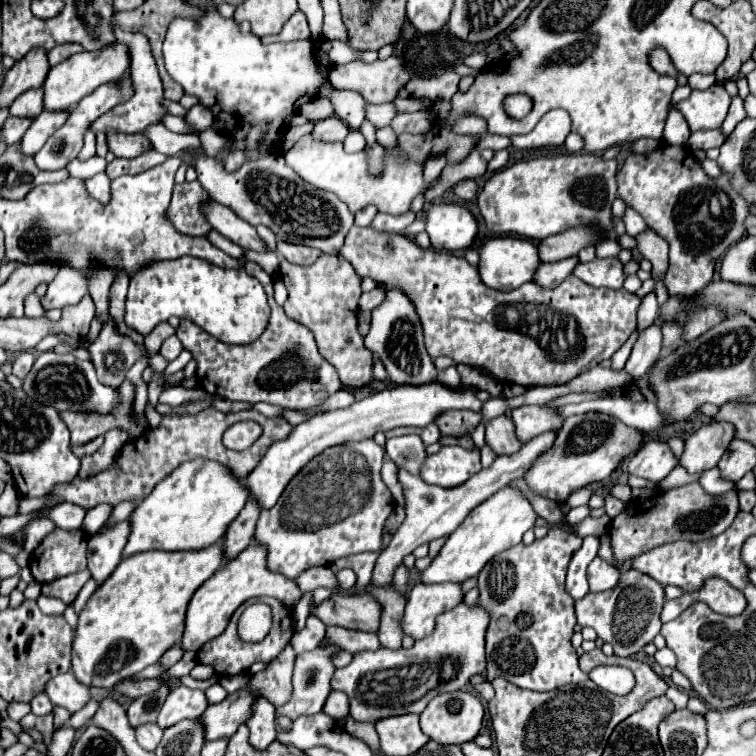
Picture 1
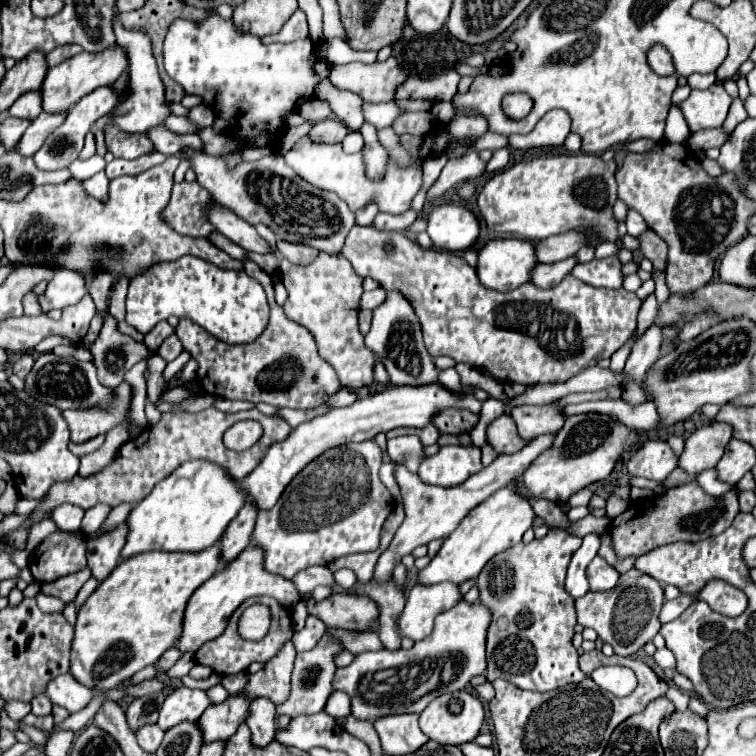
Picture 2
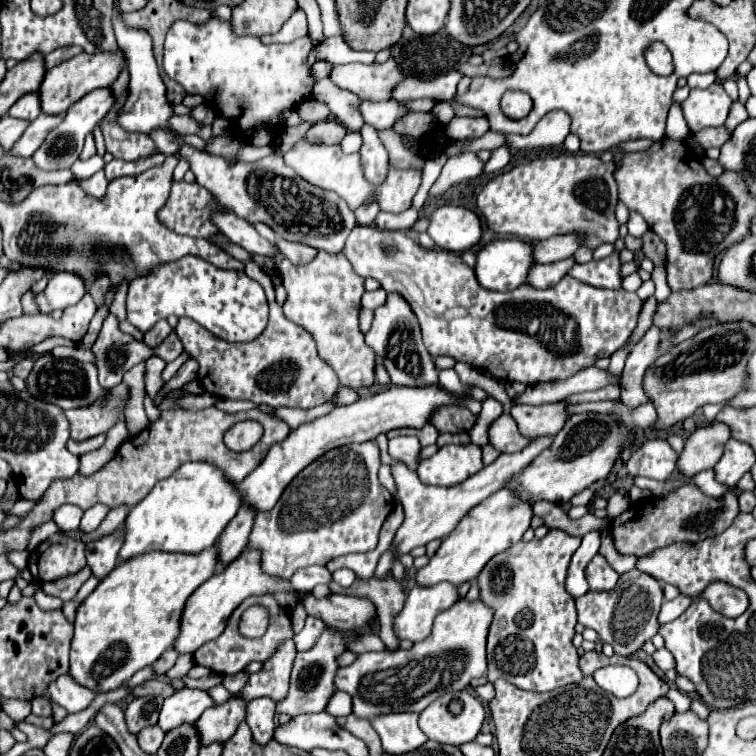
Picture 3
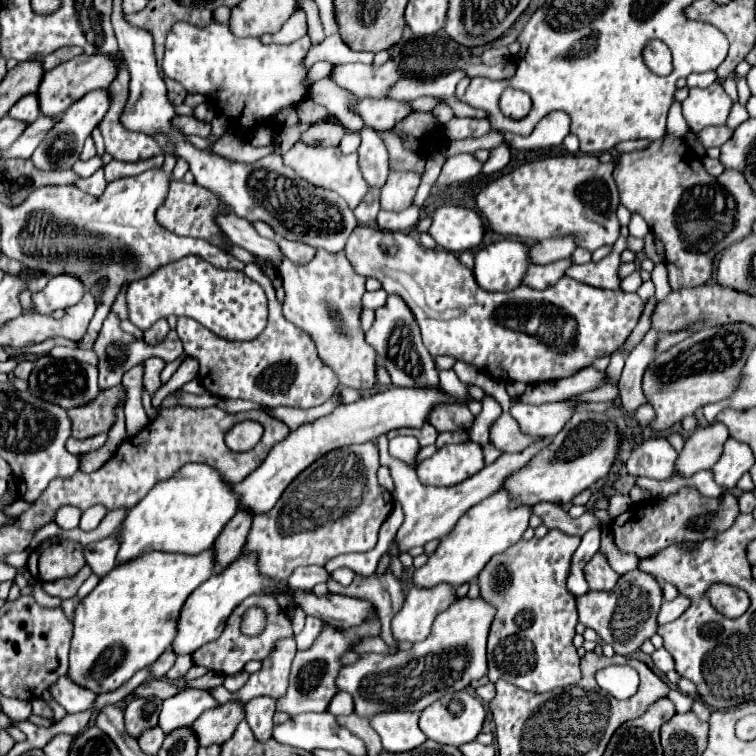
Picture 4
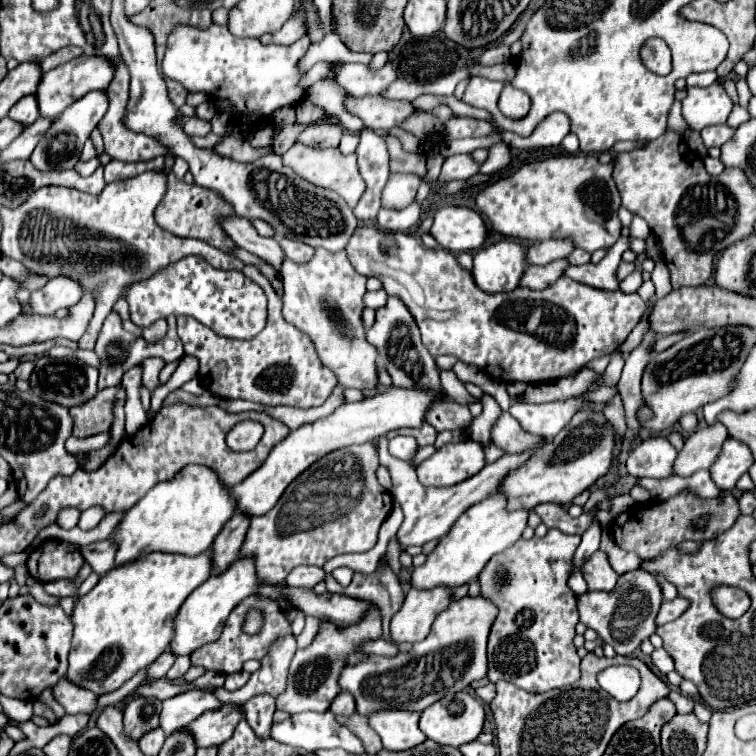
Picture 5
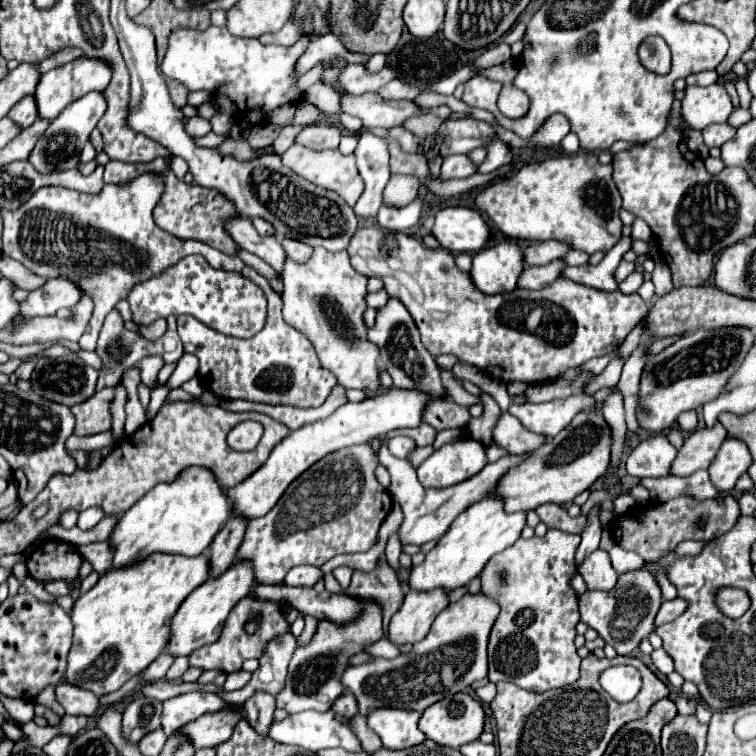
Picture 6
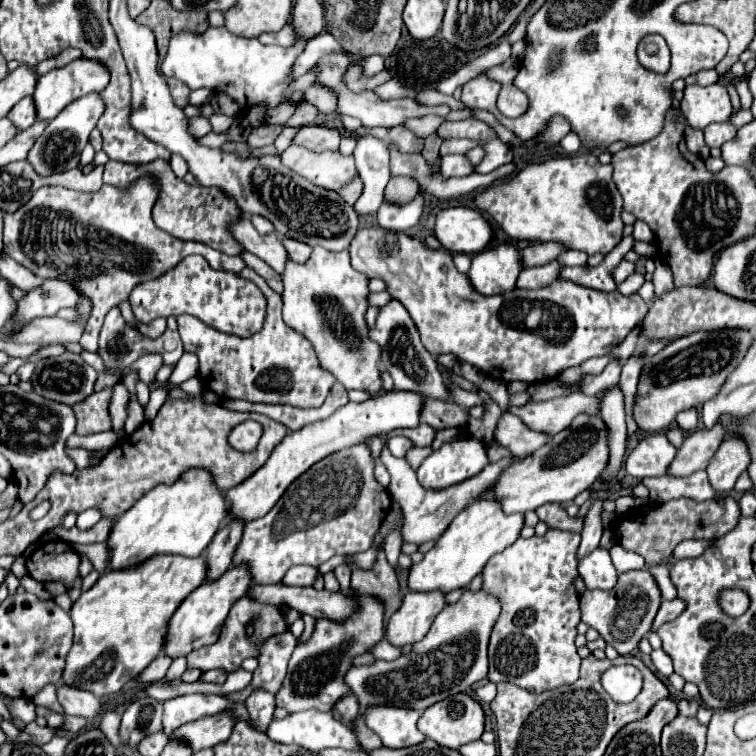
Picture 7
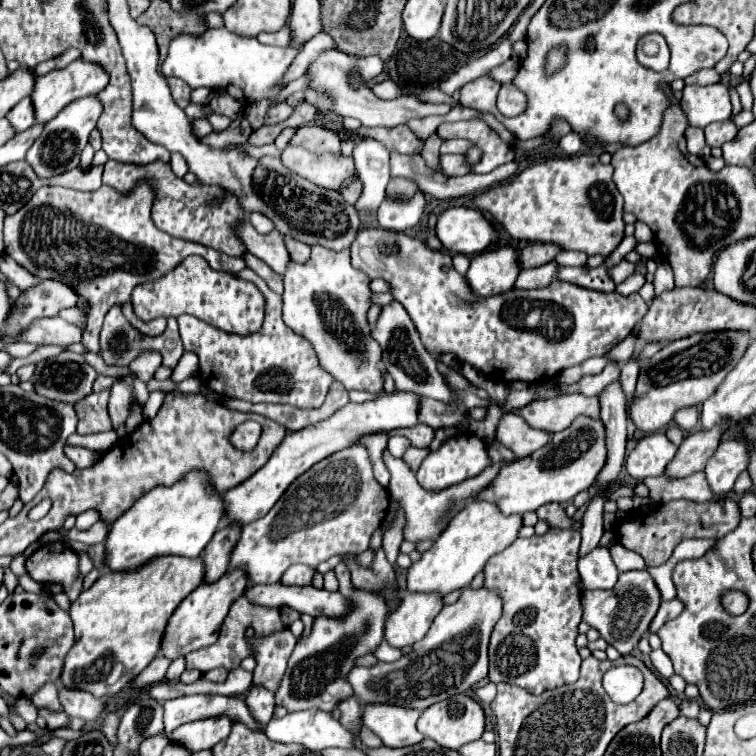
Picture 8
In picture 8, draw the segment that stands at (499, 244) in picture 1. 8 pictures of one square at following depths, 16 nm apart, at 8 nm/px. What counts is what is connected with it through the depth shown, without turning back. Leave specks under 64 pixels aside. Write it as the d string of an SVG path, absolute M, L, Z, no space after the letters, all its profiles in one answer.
M498 246L482 252L480 256L472 256L466 272L466 284L472 294L488 298L512 290L518 272L516 250L510 246Z

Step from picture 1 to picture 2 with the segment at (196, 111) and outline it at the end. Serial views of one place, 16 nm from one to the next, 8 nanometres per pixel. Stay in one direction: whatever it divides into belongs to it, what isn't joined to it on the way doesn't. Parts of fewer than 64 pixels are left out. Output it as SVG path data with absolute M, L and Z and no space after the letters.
M198 104L198 106L194 106L192 110L190 110L190 120L192 122L196 122L200 128L204 128L204 126L212 126L212 122L214 122L214 110L210 108L210 106L204 106L204 104Z

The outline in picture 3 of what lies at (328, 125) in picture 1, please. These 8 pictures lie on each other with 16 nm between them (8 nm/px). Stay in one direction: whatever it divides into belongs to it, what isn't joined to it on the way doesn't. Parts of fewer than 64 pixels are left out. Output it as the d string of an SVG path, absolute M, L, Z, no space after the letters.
M324 120L324 122L316 122L310 126L310 130L304 134L304 140L308 140L310 144L340 144L340 140L344 138L346 128L336 122L336 120Z

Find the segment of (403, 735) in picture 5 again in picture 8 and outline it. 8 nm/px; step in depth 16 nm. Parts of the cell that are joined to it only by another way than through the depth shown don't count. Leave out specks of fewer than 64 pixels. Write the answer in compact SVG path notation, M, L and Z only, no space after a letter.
M364 704L364 726L378 734L384 746L402 748L418 744L424 736L416 730L420 712L394 704Z

